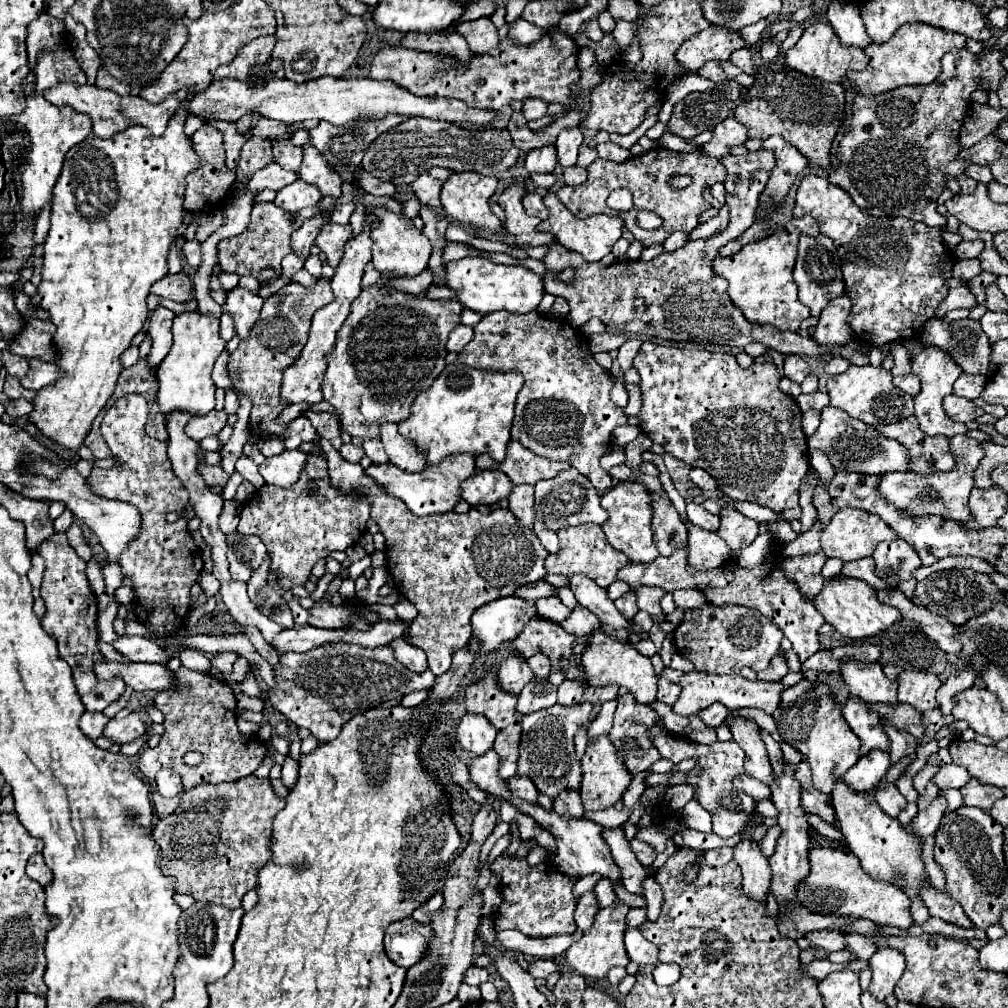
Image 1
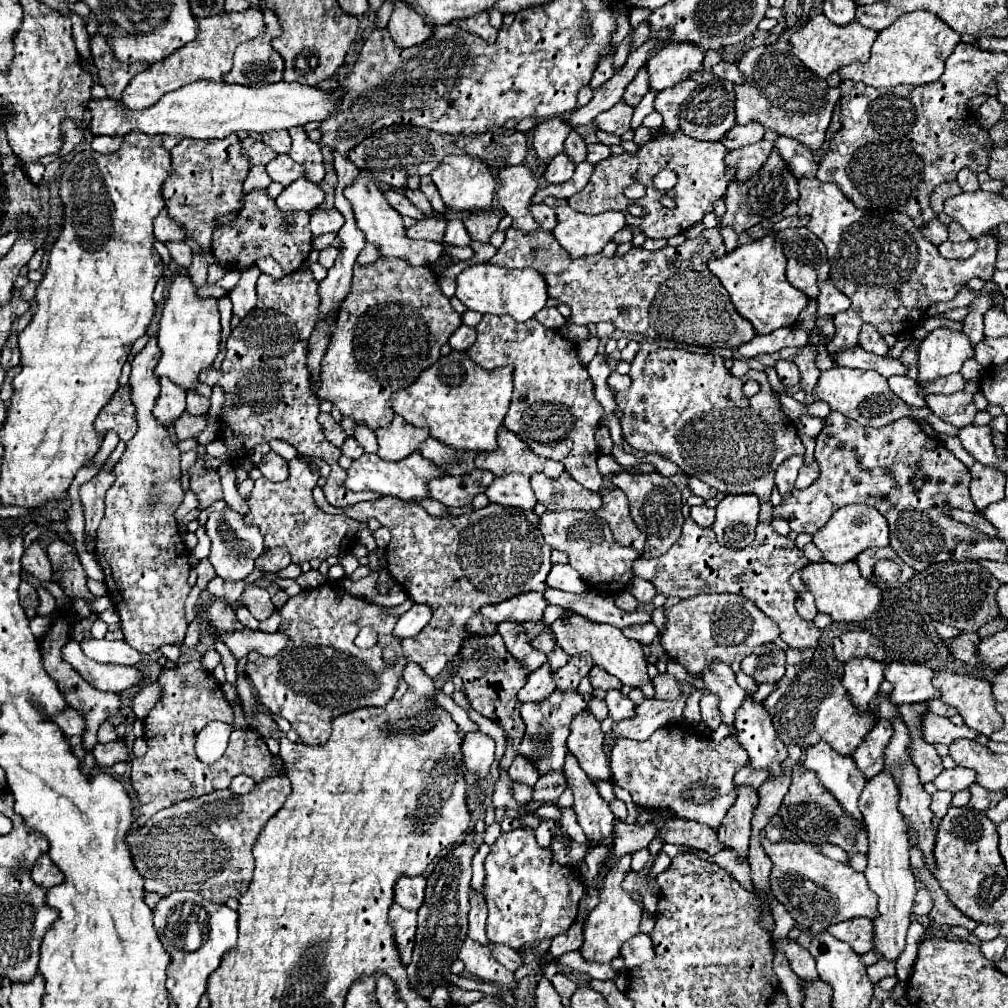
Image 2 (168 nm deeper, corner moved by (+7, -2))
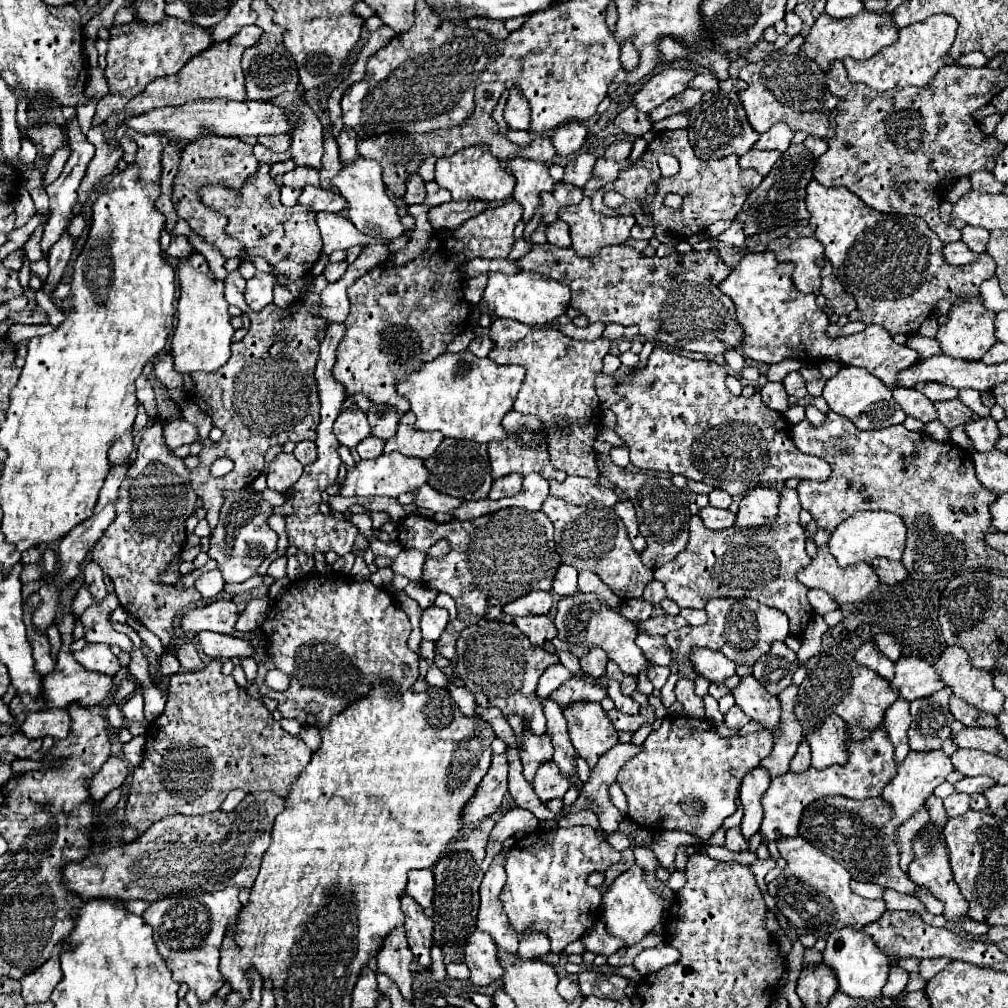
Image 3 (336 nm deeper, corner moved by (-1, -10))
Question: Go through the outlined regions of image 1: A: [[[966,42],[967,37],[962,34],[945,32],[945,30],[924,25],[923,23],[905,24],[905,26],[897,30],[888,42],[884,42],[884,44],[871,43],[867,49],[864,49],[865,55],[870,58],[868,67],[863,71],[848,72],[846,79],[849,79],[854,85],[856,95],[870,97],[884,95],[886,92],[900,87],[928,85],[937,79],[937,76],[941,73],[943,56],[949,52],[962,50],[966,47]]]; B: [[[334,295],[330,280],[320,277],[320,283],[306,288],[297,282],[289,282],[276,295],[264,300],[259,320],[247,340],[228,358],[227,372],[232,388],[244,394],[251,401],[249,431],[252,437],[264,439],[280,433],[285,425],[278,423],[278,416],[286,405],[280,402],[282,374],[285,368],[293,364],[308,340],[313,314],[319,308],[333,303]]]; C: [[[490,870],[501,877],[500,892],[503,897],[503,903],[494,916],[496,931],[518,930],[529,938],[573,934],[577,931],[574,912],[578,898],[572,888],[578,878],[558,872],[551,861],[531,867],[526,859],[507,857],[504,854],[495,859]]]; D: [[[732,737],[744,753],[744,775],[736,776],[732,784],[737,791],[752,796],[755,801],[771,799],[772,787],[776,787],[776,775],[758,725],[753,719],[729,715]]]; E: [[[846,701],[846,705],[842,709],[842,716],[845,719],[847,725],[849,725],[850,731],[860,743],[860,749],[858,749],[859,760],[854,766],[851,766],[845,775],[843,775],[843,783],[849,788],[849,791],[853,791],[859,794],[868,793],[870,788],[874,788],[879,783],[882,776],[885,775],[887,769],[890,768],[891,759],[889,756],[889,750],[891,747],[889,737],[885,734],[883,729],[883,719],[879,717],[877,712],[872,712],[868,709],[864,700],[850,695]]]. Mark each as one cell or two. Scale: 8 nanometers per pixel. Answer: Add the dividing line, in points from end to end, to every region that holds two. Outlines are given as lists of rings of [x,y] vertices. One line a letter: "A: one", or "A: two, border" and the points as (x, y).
A: one
B: one
C: one
D: two, border (744, 775), (746, 774), (758, 779), (770, 788)
E: two, border (888, 753), (881, 750), (871, 750), (860, 757)

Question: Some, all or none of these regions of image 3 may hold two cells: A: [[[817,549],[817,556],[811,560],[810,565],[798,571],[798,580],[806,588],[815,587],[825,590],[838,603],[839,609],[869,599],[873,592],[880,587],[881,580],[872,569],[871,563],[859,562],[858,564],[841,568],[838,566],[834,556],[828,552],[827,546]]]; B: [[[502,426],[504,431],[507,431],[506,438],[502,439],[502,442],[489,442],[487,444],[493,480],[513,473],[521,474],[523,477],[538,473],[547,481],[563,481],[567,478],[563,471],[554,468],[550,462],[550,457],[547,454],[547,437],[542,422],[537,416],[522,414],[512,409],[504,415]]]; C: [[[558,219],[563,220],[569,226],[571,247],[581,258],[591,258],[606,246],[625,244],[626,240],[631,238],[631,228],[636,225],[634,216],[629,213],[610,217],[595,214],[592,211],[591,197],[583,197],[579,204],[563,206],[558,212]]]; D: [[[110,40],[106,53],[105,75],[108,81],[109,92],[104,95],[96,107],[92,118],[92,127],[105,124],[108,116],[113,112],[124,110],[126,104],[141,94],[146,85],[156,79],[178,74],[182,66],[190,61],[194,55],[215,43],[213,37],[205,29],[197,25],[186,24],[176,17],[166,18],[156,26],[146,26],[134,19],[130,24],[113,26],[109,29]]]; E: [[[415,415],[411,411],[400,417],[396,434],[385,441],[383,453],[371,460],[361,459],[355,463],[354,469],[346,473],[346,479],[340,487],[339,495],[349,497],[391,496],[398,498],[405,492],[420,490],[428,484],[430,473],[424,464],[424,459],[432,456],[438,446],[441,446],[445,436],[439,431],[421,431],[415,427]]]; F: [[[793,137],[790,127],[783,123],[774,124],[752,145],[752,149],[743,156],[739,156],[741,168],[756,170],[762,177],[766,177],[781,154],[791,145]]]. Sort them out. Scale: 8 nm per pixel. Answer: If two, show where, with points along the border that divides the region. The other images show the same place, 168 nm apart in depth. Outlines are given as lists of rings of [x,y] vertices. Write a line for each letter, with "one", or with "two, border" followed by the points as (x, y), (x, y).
A: one
B: one
C: one
D: one
E: two, border (383, 453), (390, 453), (395, 450), (408, 456), (423, 459)
F: two, border (752, 149), (777, 149), (782, 152)

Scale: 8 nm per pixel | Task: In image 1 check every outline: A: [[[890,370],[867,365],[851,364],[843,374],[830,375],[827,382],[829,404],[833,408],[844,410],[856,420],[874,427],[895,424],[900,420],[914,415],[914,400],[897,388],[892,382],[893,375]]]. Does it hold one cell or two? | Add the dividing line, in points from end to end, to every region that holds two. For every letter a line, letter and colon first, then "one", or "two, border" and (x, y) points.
A: one

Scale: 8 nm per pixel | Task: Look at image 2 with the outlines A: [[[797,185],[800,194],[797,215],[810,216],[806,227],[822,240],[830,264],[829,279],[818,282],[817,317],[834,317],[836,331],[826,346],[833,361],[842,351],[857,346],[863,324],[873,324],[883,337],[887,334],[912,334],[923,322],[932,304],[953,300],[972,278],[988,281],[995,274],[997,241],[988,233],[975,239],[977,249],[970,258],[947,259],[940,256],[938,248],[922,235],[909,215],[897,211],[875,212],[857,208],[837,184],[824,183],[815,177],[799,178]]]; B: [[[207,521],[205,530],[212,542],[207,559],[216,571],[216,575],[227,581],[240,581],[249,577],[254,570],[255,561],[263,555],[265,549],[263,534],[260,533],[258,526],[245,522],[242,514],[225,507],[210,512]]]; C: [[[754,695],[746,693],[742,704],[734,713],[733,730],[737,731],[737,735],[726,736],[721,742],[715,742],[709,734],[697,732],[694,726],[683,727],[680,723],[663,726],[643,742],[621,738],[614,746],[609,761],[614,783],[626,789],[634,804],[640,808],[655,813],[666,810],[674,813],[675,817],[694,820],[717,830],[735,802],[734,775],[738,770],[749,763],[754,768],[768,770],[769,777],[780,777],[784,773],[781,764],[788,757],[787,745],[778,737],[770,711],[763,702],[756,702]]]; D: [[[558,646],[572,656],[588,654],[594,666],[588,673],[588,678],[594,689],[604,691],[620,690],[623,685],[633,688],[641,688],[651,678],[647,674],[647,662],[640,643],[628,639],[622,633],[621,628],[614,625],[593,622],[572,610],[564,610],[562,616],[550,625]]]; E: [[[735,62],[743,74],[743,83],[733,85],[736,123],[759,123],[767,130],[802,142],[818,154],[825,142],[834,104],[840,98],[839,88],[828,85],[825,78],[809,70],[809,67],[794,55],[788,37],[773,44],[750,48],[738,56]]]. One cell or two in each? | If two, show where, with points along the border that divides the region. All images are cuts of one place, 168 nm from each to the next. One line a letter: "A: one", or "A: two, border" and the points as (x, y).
A: two, border (829, 278), (850, 300), (850, 305), (846, 309), (839, 311), (833, 316)
B: one
C: two, border (736, 735), (748, 756), (749, 762)
D: two, border (594, 665), (600, 665), (623, 684)
E: one

